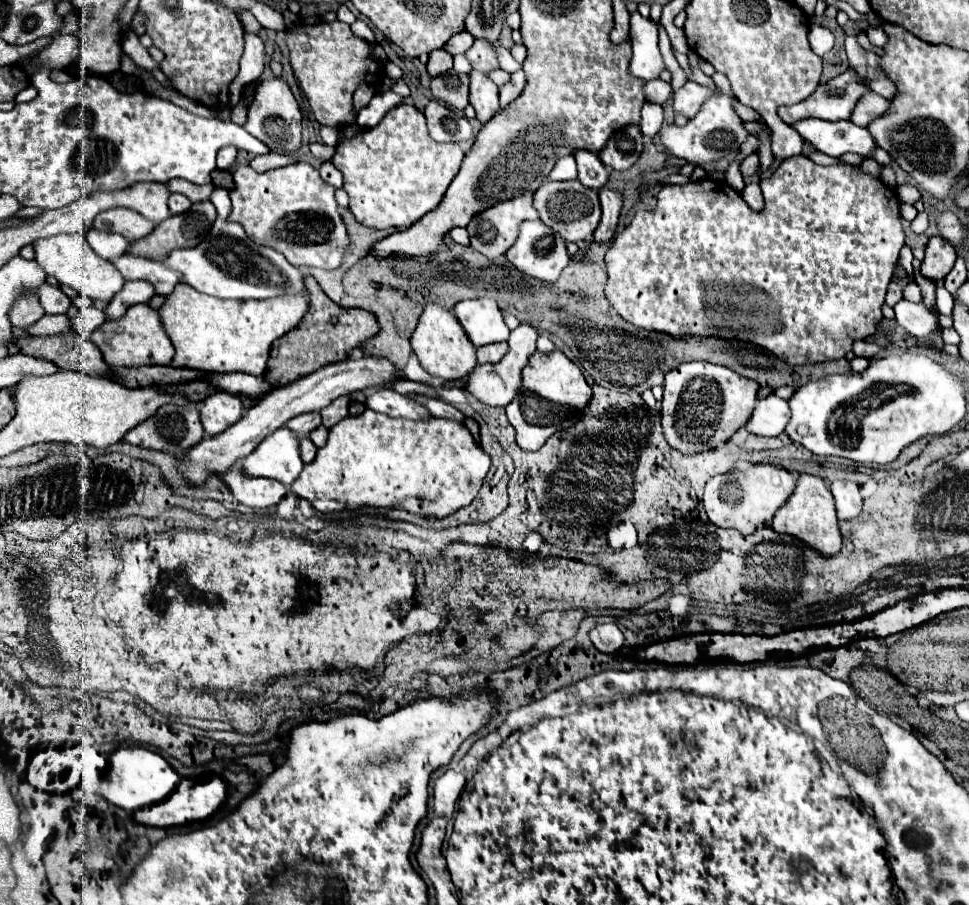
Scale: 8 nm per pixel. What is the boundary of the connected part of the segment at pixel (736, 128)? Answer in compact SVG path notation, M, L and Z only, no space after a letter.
M694 68L694 76L692 76L694 82L706 86L706 88L712 88L712 96L702 104L700 112L688 120L686 126L676 126L676 124L668 124L668 126L662 126L660 128L660 136L662 136L662 144L666 146L666 152L672 154L672 156L678 156L682 160L688 160L692 164L706 164L706 162L714 162L726 154L734 154L738 152L740 144L746 142L746 128L744 128L744 122L740 120L740 116L736 114L734 110L734 96L732 94L724 94L710 76L702 74L702 70Z

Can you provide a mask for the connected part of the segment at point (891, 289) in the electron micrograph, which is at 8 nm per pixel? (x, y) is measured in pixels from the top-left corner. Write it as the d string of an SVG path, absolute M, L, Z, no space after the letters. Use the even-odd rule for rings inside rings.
M908 276L906 280L900 280L900 282L892 282L892 284L888 286L888 294L886 294L885 297L885 304L888 306L894 306L894 304L896 304L896 302L902 298L902 288L904 288L904 286L906 286L910 280L912 280L912 278Z

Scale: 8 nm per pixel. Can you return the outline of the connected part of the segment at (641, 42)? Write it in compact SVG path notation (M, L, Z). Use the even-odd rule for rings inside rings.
M638 12L630 16L630 36L632 36L632 62L630 74L642 80L658 78L664 70L664 62L658 50L658 26L654 20L642 18Z

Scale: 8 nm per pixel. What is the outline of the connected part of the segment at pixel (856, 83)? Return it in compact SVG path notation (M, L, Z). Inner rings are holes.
M848 68L834 80L820 84L820 88L816 88L816 92L806 100L794 106L780 106L780 118L786 124L808 116L824 120L850 120L854 106L868 92L872 90L866 86L864 78L860 78L856 70Z

